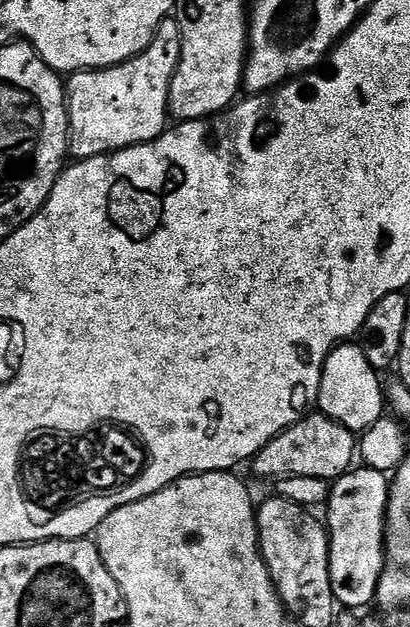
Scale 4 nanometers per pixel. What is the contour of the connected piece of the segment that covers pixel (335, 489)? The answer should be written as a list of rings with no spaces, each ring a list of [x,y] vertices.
[[[366,466],[356,467],[331,484],[331,493],[325,505],[325,523],[331,538],[329,554],[329,582],[333,586],[335,601],[344,609],[363,608],[376,599],[379,579],[385,563],[385,533],[387,531],[387,497],[389,495],[389,476]]]

